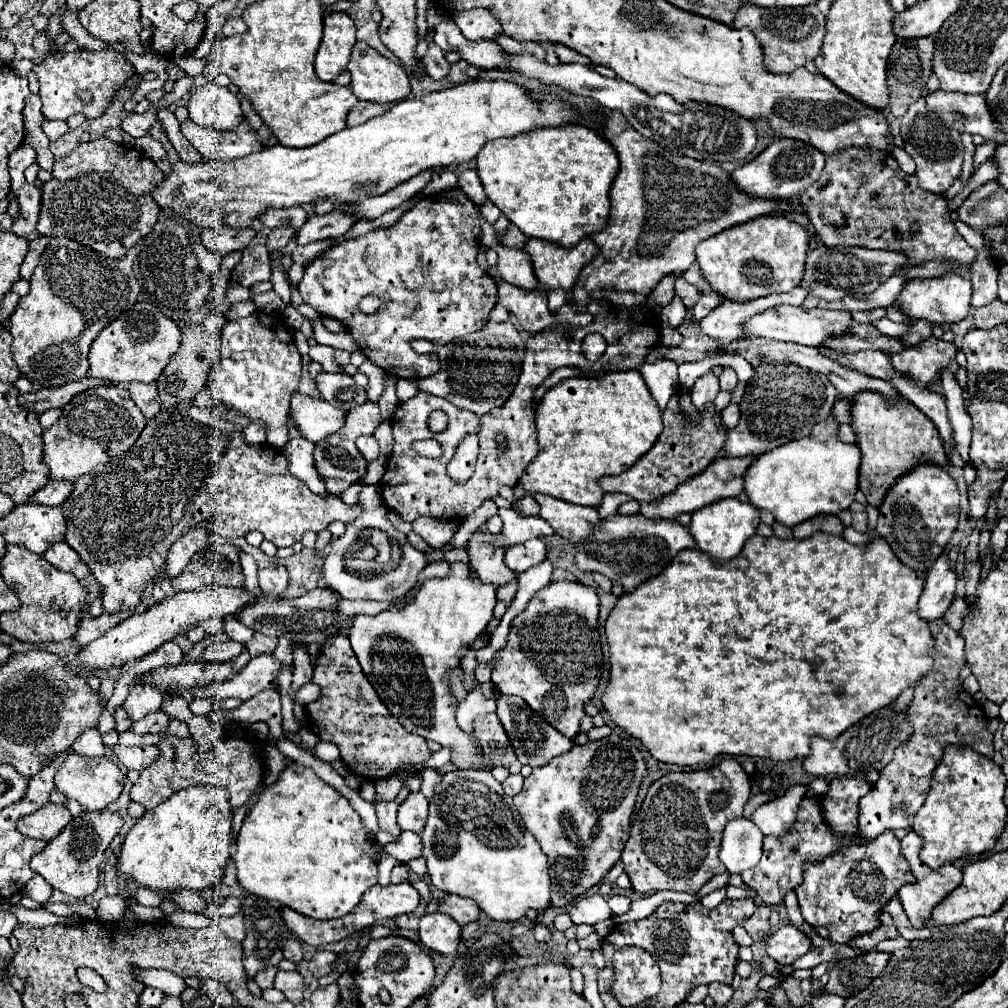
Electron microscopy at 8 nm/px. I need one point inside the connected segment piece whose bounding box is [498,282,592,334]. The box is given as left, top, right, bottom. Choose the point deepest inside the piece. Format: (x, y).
(529, 306)

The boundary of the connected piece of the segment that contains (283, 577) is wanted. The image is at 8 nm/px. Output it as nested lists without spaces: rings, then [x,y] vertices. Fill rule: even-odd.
[[[270,566],[266,570],[260,570],[260,588],[264,594],[282,594],[288,586],[288,572],[284,566]]]

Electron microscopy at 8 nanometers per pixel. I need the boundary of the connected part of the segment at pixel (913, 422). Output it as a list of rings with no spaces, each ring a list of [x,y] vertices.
[[[868,392],[868,396],[858,396],[852,402],[852,408],[852,428],[862,450],[860,490],[866,494],[870,506],[880,508],[886,492],[896,484],[896,480],[914,470],[918,464],[948,464],[948,456],[936,426],[916,406],[908,404],[908,400],[896,408],[896,404],[884,404],[880,396],[872,396],[872,392]]]

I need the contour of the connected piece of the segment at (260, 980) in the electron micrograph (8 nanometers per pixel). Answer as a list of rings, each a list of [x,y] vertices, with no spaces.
[[[264,968],[264,970],[260,970],[260,974],[256,974],[256,984],[264,990],[264,988],[270,988],[272,984],[274,984],[274,976],[276,976],[276,972],[278,972],[278,968]]]

